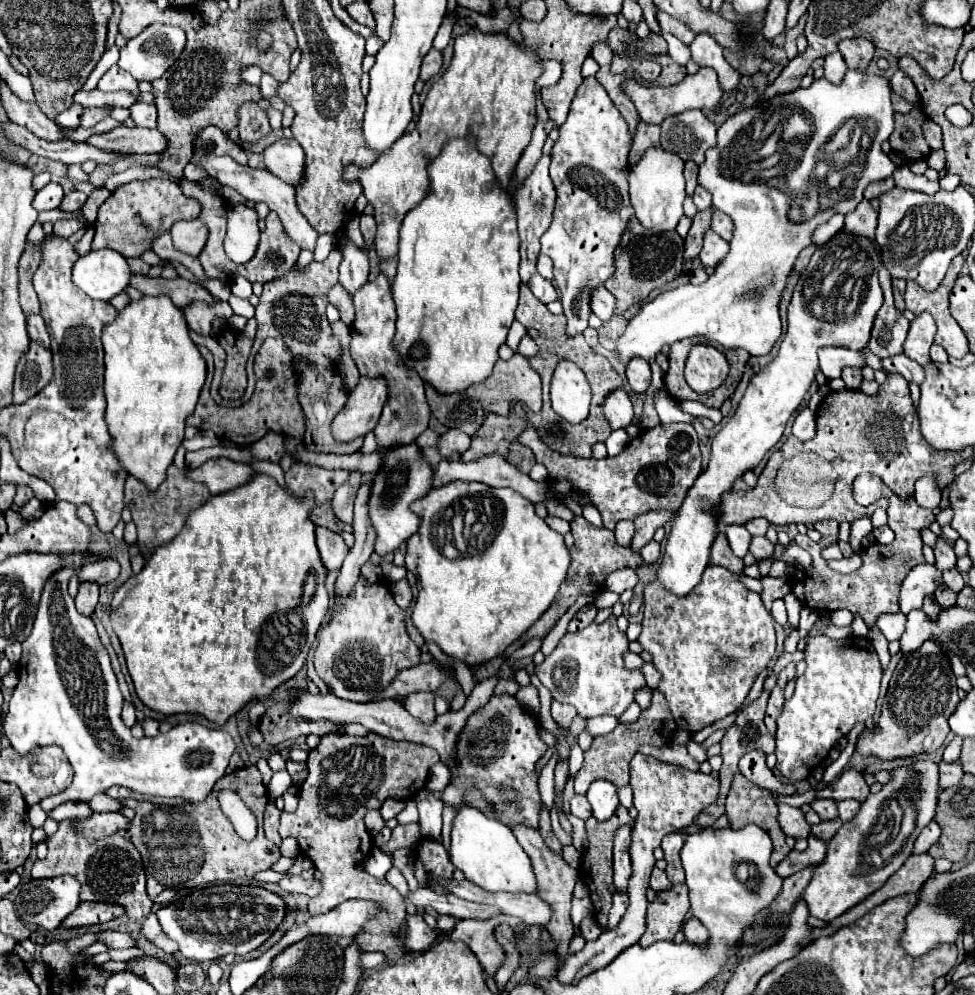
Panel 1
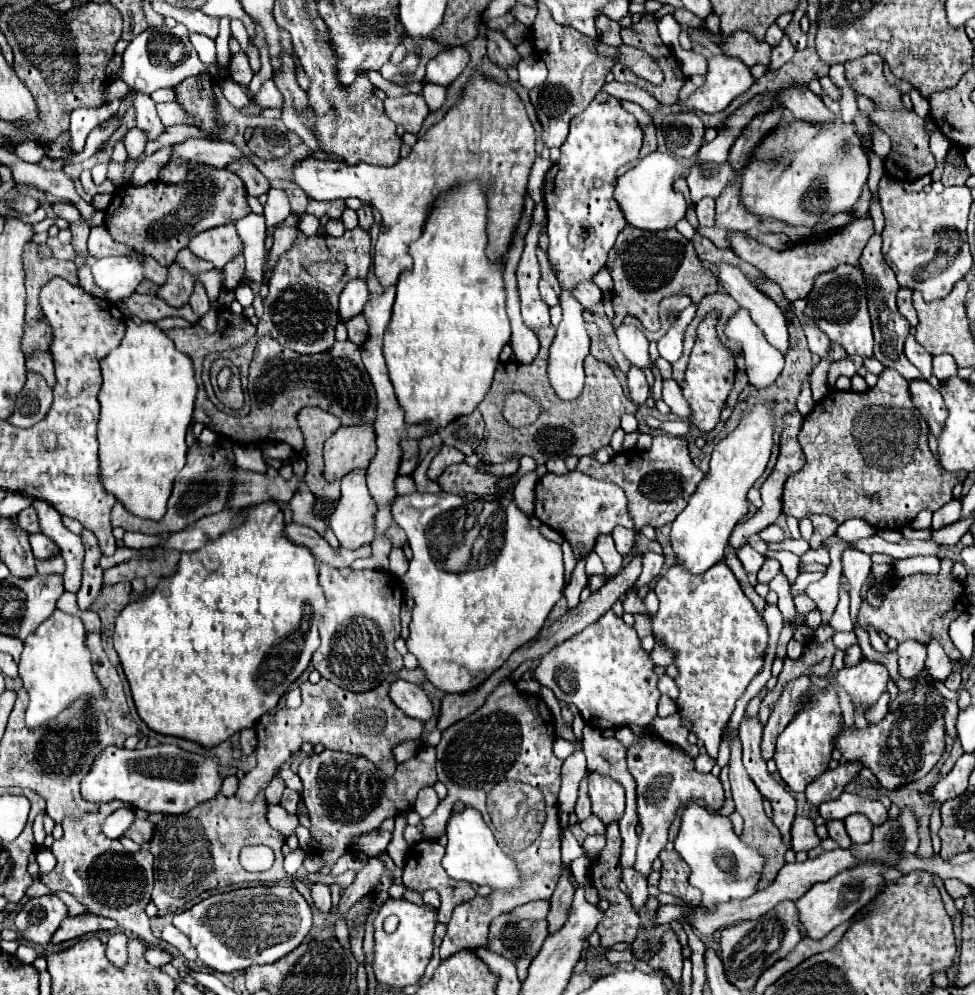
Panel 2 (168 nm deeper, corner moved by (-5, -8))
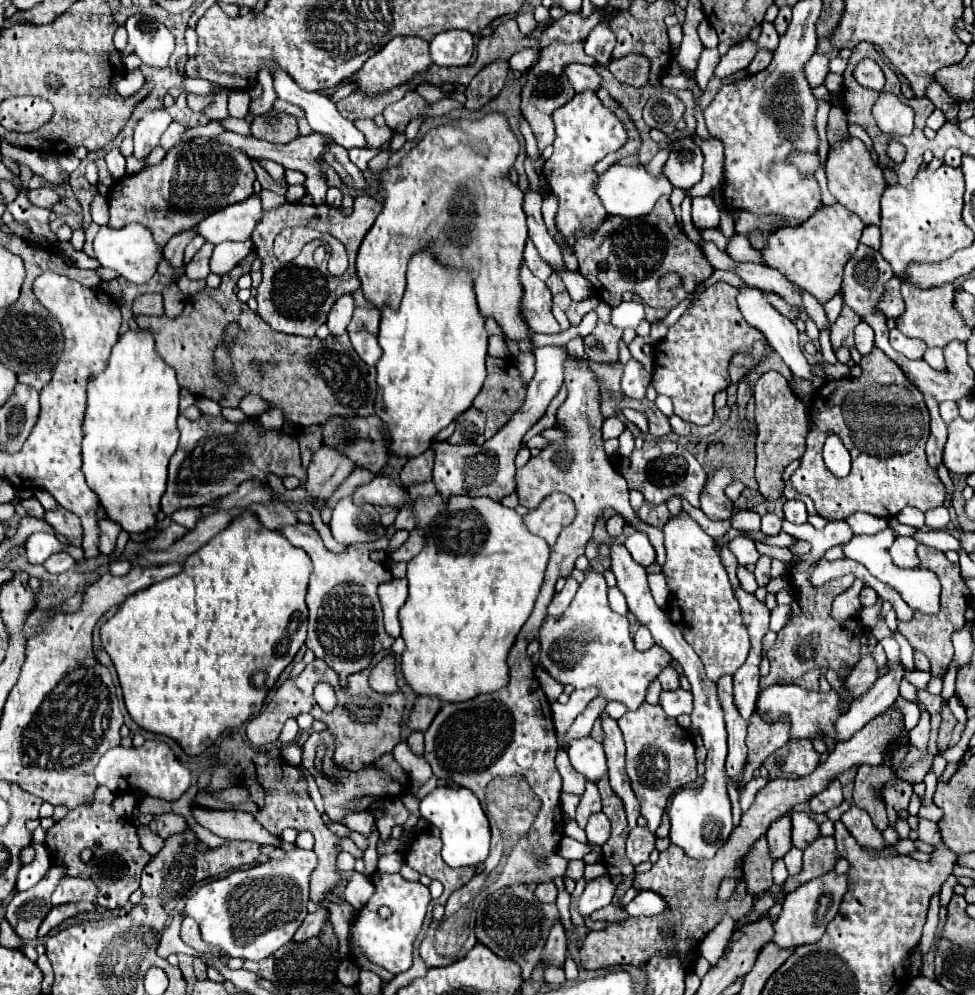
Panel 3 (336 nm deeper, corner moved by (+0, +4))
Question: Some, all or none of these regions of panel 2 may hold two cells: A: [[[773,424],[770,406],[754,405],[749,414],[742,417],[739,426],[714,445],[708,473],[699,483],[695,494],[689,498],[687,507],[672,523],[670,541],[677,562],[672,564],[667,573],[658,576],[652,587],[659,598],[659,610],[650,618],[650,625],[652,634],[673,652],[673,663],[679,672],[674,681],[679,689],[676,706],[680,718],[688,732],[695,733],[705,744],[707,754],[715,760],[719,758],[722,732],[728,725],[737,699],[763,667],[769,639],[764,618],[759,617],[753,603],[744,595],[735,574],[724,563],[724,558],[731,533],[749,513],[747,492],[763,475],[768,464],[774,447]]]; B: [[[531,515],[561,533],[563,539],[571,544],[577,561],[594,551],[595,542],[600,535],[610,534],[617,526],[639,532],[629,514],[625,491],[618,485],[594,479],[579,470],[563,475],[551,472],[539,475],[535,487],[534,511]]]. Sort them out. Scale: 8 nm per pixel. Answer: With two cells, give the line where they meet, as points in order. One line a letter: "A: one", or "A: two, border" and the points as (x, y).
A: two, border (723, 560), (718, 560), (709, 568), (697, 574), (691, 573), (677, 561)
B: one

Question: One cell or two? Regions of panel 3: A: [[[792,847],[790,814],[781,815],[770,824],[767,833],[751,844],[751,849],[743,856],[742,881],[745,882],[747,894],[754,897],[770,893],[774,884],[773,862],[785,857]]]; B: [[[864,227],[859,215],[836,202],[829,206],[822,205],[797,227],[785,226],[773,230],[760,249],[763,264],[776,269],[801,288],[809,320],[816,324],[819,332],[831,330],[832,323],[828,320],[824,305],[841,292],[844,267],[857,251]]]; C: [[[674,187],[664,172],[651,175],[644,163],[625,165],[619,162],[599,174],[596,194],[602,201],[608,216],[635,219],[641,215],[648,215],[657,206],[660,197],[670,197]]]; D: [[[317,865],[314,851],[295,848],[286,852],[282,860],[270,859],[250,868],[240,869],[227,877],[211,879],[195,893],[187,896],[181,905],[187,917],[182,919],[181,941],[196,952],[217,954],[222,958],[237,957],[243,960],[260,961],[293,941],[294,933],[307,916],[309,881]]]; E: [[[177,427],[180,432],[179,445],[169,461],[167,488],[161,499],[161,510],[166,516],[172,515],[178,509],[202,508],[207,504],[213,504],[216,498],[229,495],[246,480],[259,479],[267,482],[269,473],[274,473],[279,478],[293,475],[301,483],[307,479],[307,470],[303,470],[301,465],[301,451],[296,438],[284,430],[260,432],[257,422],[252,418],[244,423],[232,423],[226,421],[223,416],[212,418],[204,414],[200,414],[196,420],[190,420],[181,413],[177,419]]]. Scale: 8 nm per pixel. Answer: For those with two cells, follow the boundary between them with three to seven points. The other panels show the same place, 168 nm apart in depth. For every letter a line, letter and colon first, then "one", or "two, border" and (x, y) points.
A: two, border (765, 833), (769, 855), (774, 860)
B: two, border (801, 290), (810, 292), (823, 305)
C: one
D: two, border (187, 916), (198, 925), (201, 937), (210, 945), (220, 949), (226, 957)
E: one

